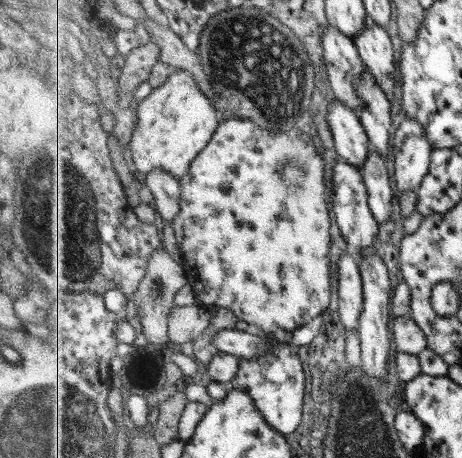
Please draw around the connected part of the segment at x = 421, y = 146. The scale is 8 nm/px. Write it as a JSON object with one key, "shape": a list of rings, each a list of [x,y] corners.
{"shape":[[[407,118],[401,123],[391,142],[390,165],[397,196],[420,186],[429,172],[434,150],[418,120]]]}

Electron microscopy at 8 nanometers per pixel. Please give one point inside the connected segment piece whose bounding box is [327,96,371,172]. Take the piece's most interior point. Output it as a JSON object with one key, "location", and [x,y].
{"location":[352,142]}

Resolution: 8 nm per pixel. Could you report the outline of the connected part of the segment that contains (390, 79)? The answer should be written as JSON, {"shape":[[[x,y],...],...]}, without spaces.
{"shape":[[[368,20],[367,28],[354,38],[366,68],[369,69],[386,93],[395,90],[395,74],[400,69],[395,62],[395,50],[389,34],[379,24]]]}

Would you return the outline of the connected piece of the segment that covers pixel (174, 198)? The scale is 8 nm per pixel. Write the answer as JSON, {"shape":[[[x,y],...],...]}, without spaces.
{"shape":[[[162,168],[152,170],[144,177],[153,196],[155,212],[167,223],[173,223],[181,210],[182,187],[178,178]]]}

